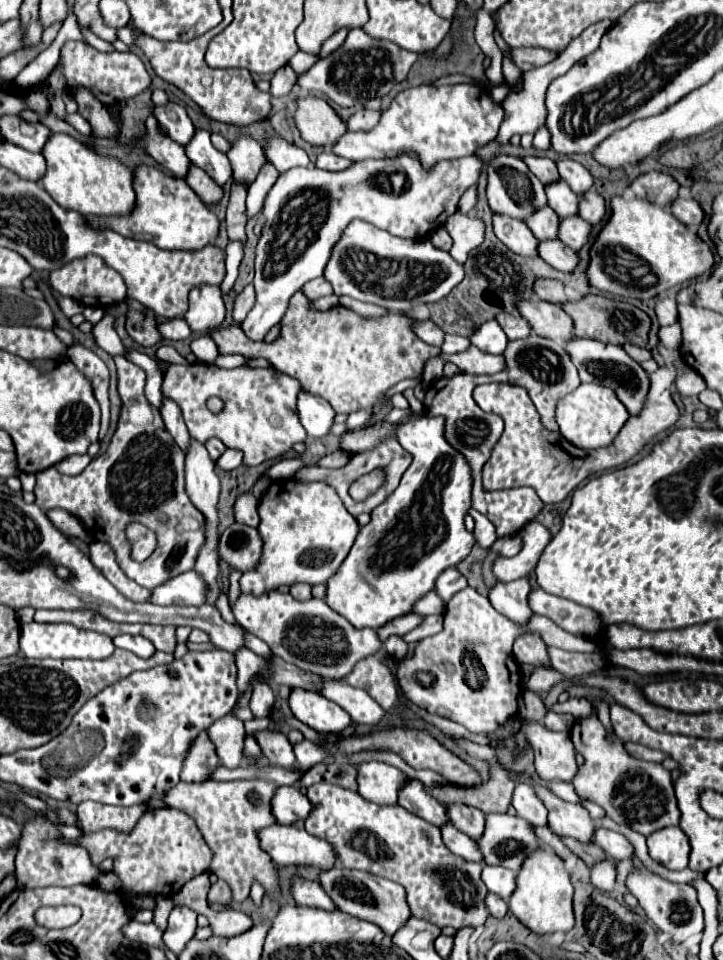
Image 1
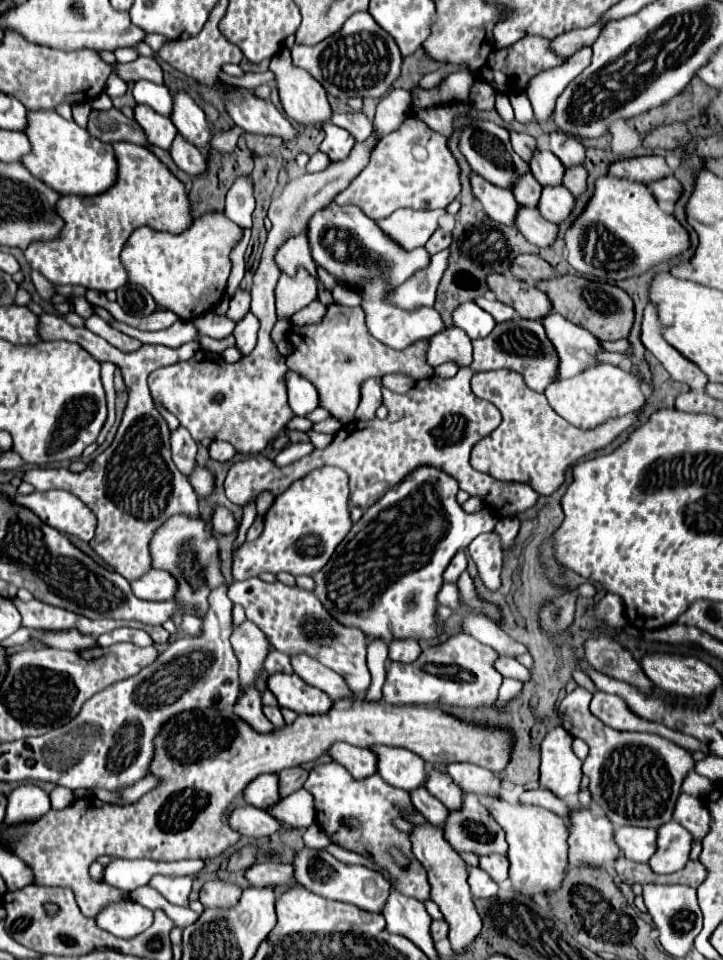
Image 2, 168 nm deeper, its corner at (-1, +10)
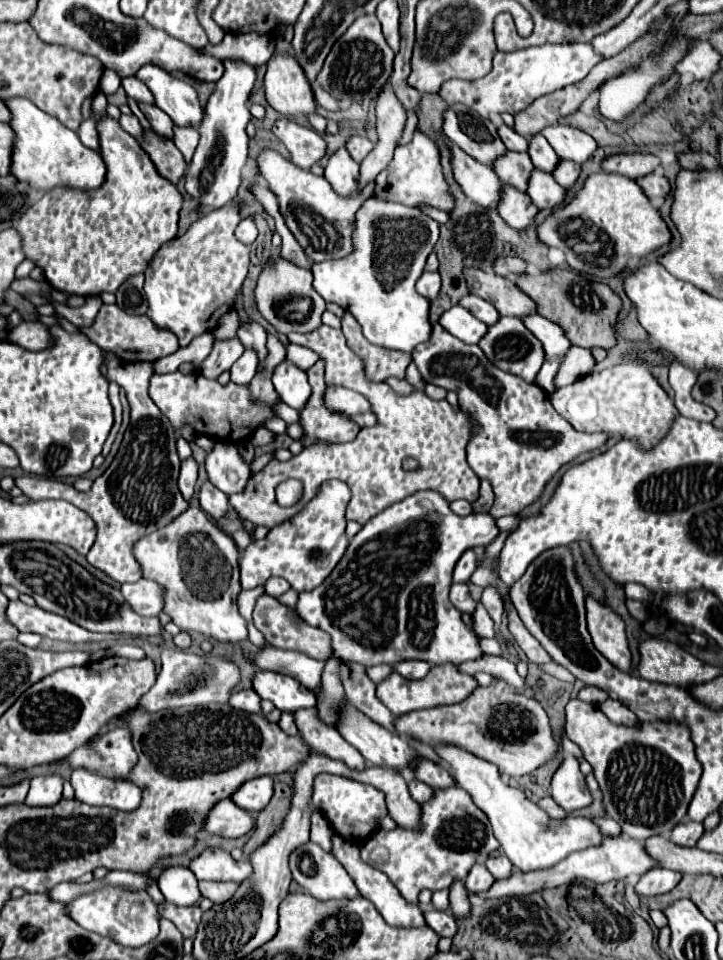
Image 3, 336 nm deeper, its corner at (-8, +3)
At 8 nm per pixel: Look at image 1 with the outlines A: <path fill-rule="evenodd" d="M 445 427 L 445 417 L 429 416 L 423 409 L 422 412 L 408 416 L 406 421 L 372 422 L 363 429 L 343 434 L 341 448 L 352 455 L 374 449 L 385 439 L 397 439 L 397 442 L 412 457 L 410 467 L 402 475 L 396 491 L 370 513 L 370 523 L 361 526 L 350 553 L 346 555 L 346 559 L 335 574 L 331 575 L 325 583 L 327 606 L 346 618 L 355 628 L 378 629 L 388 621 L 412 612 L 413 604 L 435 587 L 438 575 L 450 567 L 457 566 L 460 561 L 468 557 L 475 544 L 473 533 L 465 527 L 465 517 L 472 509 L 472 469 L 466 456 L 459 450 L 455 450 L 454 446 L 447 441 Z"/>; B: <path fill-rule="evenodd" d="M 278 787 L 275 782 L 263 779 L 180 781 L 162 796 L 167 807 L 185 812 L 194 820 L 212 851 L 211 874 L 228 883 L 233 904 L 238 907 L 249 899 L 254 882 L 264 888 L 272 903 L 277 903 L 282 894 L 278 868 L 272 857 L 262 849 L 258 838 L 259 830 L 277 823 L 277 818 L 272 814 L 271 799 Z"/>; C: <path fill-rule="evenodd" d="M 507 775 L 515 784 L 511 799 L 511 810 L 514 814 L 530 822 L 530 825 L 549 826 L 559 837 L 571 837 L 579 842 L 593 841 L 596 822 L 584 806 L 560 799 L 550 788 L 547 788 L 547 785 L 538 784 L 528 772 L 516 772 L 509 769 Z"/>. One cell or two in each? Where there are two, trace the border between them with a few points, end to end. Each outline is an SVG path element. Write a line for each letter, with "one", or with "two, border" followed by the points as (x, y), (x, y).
A: one
B: one
C: two, border (515, 785), (525, 782), (533, 789), (547, 810), (547, 825)

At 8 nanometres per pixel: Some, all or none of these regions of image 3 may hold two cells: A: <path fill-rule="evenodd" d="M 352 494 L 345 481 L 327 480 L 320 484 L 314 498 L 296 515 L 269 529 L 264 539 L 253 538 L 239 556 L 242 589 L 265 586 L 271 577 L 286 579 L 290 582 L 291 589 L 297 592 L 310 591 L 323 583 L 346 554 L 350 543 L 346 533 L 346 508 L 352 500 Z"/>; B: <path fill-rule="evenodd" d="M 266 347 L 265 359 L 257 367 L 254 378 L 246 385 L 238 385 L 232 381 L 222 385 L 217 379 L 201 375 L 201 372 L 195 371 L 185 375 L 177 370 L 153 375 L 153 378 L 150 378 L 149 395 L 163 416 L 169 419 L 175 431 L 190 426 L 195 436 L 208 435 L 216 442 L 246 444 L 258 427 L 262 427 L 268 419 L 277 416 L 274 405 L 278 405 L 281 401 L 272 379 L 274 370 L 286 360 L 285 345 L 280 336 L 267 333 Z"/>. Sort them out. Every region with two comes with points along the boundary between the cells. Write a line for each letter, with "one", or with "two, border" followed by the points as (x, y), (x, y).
A: one
B: one

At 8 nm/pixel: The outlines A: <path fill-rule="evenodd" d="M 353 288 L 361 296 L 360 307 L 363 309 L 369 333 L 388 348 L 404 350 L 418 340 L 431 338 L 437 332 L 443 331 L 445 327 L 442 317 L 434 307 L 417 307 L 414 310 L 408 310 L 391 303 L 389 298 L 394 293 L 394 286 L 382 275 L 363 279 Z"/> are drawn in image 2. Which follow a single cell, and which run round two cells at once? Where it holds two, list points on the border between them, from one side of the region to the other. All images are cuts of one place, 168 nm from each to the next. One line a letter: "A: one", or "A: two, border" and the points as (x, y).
A: one

